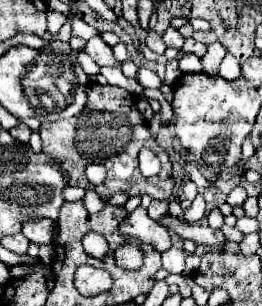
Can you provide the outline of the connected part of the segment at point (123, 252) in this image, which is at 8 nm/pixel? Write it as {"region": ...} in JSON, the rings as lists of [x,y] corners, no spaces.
{"region":[[[122,244],[114,252],[116,264],[126,270],[138,270],[142,266],[142,248],[136,244]]]}

